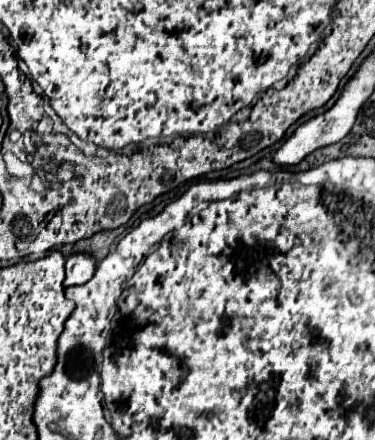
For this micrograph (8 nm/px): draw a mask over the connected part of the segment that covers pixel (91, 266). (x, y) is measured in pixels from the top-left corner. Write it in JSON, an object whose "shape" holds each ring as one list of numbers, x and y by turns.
{"shape":[[73,252,67,256,65,262,65,286,77,286,85,284,89,278,93,278,97,266,97,258,91,252]]}

